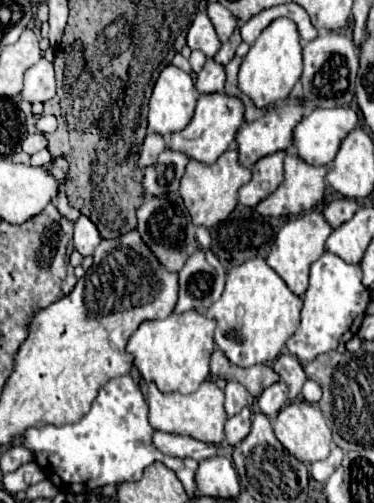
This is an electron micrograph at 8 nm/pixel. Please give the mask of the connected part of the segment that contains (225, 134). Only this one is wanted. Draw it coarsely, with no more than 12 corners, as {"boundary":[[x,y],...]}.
{"boundary":[[202,94],[168,148],[214,164],[244,122],[240,98]]}

